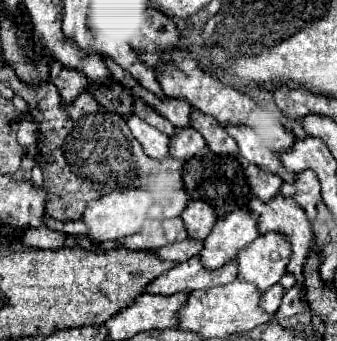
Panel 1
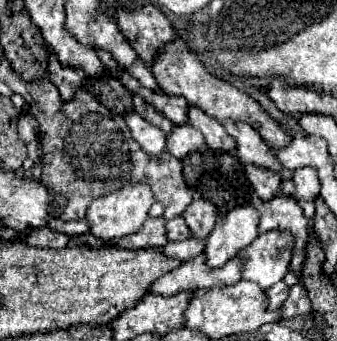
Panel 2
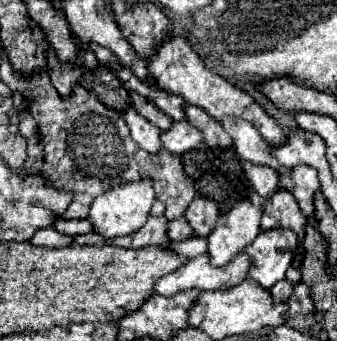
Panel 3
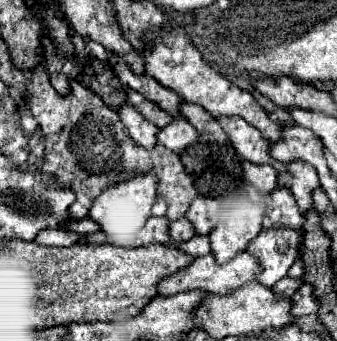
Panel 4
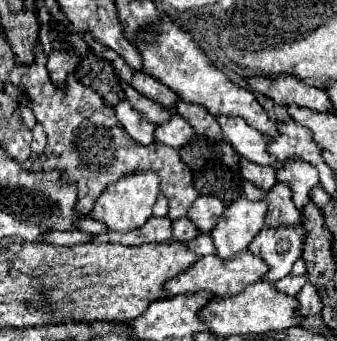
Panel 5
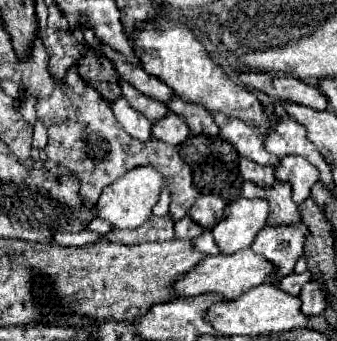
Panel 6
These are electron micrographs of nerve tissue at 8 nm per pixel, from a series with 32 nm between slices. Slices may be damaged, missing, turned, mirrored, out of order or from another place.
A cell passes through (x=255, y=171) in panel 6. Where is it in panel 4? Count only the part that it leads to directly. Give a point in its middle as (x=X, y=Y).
(x=264, y=178)

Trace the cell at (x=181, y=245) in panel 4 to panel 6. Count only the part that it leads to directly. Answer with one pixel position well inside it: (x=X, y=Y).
(x=205, y=244)

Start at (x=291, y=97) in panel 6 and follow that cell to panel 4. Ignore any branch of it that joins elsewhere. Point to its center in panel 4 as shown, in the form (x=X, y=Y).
(x=286, y=93)

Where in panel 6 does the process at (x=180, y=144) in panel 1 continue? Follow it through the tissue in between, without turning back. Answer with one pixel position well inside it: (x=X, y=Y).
(x=174, y=130)

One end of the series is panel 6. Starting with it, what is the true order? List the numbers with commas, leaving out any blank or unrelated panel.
6, 5, 4, 3, 2, 1

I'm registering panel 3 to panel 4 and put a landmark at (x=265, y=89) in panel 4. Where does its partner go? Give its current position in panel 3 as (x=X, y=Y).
(x=265, y=89)

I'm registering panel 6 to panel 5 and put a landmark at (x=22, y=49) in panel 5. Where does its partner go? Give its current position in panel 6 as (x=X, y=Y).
(x=22, y=49)

